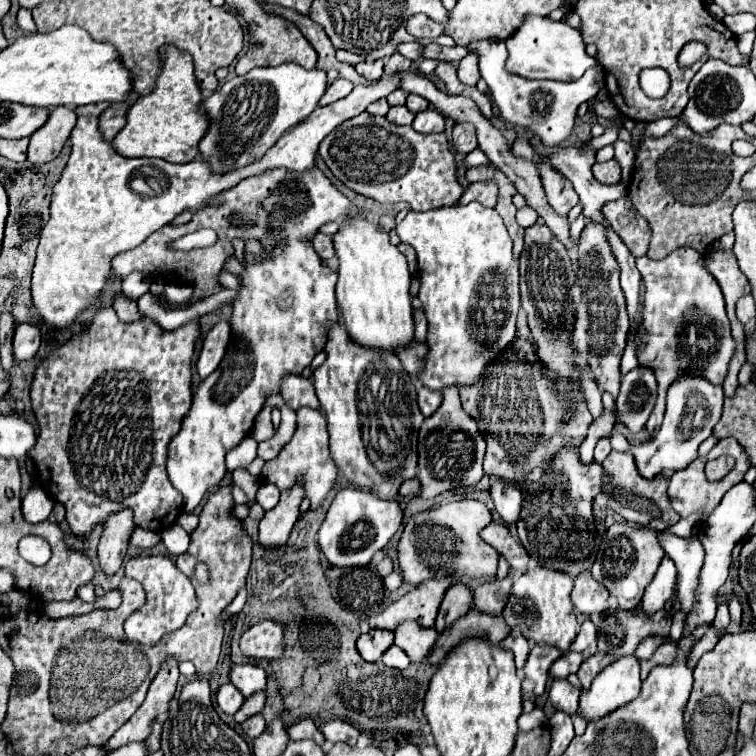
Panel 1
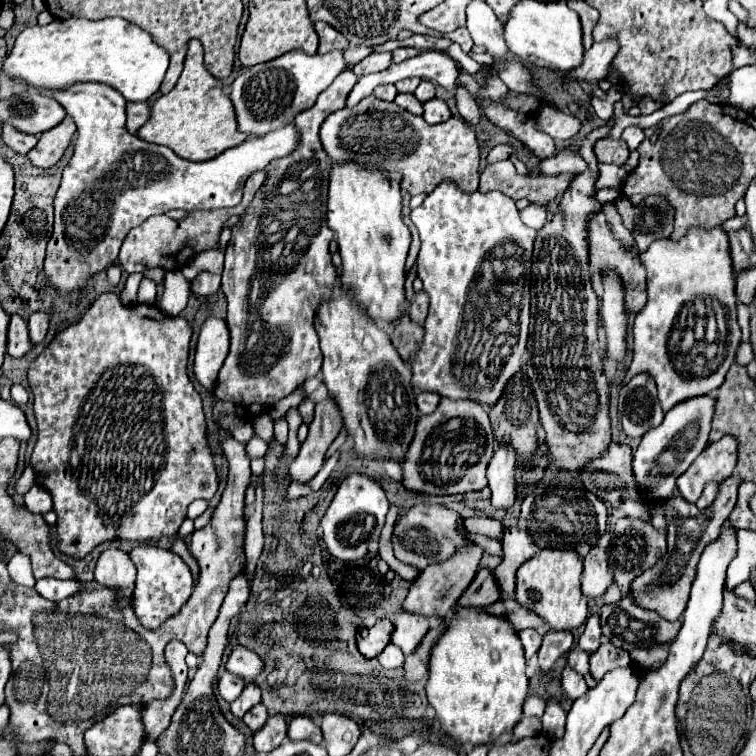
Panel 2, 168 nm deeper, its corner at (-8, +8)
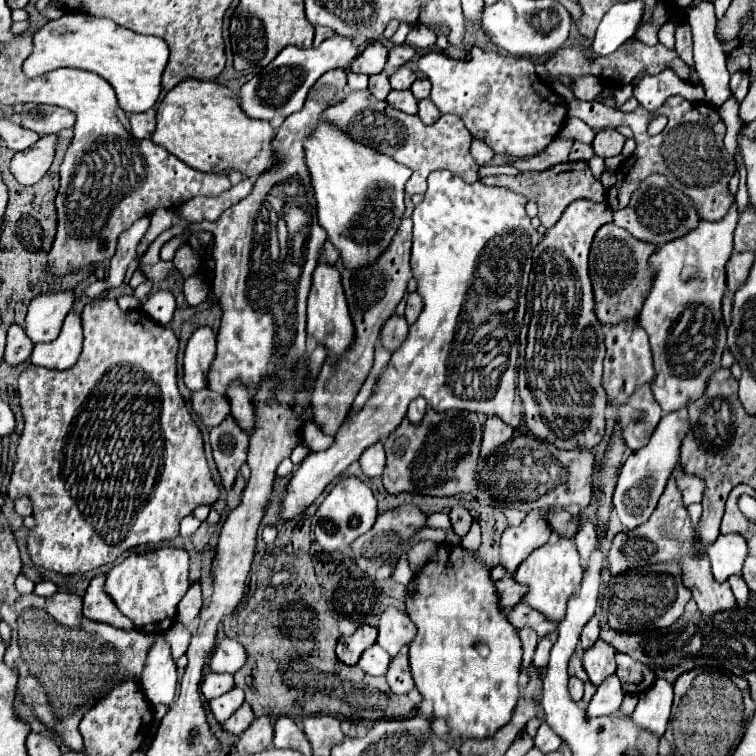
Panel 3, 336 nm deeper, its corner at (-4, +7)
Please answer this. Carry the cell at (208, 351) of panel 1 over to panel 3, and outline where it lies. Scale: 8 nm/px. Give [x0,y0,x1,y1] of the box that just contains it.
[184,325,216,391]

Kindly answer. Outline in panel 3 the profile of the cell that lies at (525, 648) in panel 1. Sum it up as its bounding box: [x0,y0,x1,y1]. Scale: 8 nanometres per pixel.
[518,629,538,667]

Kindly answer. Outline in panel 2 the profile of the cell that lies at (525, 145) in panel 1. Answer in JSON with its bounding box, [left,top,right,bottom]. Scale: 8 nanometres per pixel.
[538,106,580,140]

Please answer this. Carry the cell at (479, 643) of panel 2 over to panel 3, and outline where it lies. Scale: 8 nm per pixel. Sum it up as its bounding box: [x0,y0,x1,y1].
[406,545,522,739]

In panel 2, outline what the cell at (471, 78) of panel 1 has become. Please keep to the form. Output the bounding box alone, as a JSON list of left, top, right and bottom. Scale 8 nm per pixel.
[456,86,482,126]

